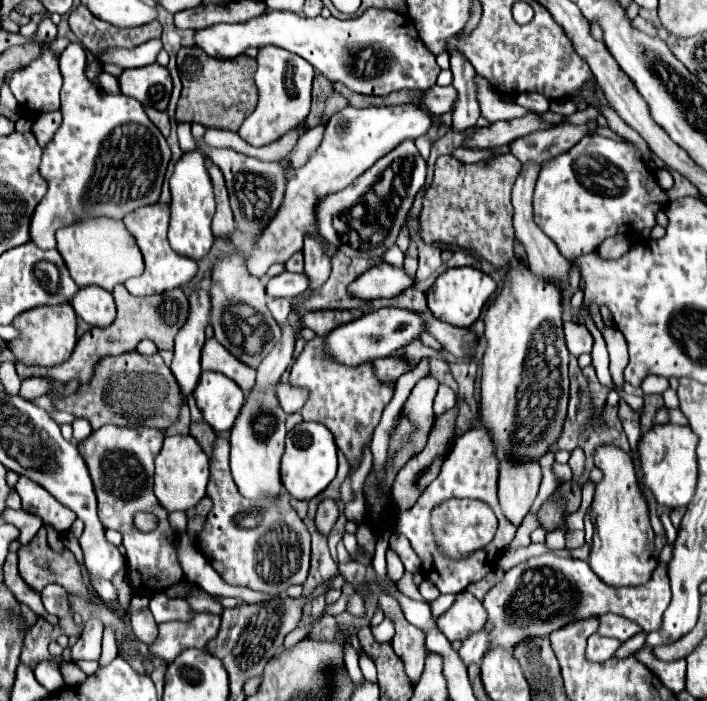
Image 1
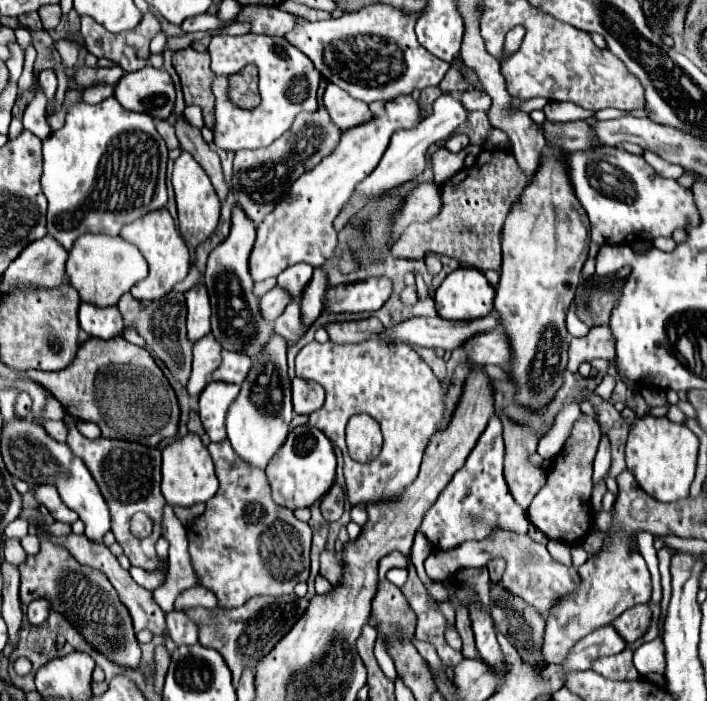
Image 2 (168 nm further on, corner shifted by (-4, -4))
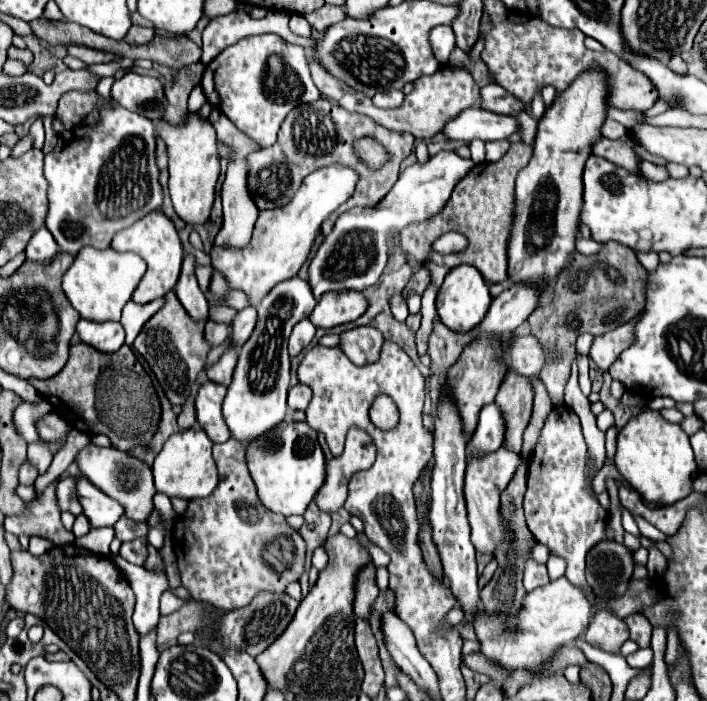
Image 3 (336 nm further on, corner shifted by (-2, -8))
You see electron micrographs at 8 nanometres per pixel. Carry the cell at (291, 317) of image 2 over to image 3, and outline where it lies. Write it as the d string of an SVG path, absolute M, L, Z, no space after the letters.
M301 320L299 324L295 324L291 336L289 336L289 354L297 356L315 336L315 326L311 324L311 320Z

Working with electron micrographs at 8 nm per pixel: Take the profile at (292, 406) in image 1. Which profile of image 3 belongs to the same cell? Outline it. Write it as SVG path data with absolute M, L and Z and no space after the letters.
M297 384L289 388L289 408L291 410L305 410L313 398L313 392L305 384Z

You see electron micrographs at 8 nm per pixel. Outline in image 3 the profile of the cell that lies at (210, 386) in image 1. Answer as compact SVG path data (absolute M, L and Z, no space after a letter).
M207 380L201 384L195 396L197 424L205 430L211 442L227 442L231 436L221 416L221 404L223 404L225 394L227 394L227 386Z

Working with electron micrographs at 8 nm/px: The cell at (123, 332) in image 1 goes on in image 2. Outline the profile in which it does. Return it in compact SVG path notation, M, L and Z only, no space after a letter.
M169 292L167 296L149 302L145 308L141 306L139 300L135 300L131 294L125 294L119 300L119 310L125 318L125 326L135 326L141 338L147 342L147 350L155 354L163 364L169 368L173 378L181 382L181 386L187 386L187 380L191 376L191 348L193 344L187 340L187 330L185 330L185 318L187 318L187 308L185 308L185 296L179 292Z

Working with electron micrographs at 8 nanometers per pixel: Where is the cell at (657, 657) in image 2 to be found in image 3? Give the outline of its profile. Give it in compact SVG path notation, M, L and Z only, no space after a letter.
M651 648L637 650L635 654L627 656L627 664L629 664L631 668L645 668L645 666L651 666L651 664L653 664L653 650L651 650Z

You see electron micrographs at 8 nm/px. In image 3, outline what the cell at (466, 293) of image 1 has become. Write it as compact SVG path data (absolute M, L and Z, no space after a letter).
M469 264L453 268L445 276L445 282L437 294L437 314L441 322L455 332L469 332L471 328L475 328L475 324L479 324L479 320L483 320L483 316L487 314L489 306L491 306L489 286L485 284L479 270Z

